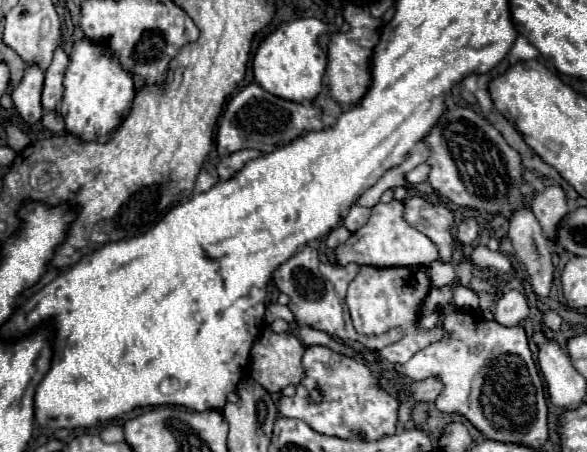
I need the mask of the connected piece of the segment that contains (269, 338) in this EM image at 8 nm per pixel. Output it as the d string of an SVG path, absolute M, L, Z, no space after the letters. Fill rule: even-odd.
M265 328L263 334L255 340L251 350L251 376L269 392L281 392L289 384L299 384L305 376L301 366L303 352L305 352L305 346L293 332L277 334L271 328Z

